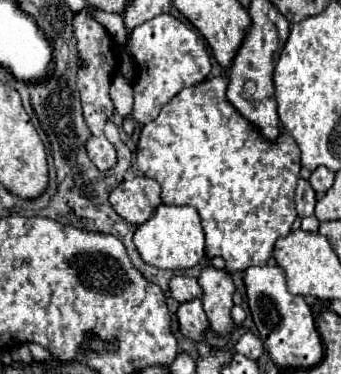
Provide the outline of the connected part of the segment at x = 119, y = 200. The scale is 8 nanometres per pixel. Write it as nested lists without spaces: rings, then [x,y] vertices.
[[[135,176],[133,180],[123,180],[109,194],[113,210],[125,218],[129,224],[143,224],[149,220],[153,210],[161,204],[161,188],[155,180],[147,176]]]

